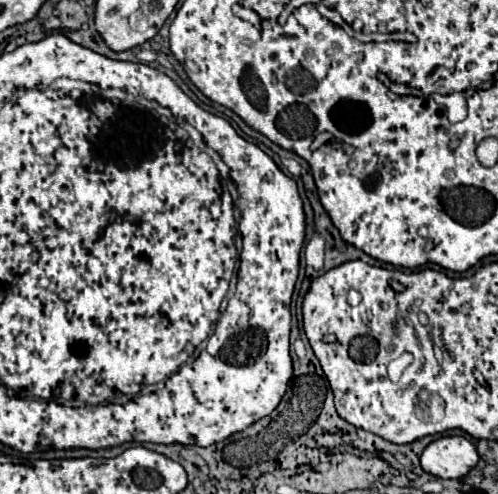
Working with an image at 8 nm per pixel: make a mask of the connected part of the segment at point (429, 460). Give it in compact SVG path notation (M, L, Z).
M442 436L424 448L420 464L438 478L462 478L478 464L478 452L464 436Z

